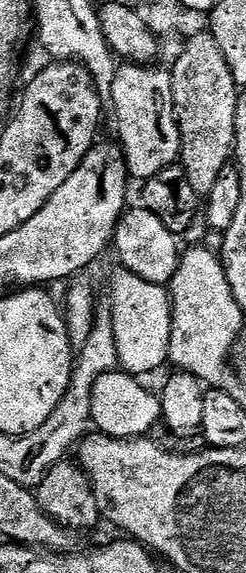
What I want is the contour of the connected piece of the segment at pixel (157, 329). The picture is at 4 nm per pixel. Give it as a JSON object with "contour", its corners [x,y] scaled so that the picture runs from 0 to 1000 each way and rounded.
{"contour":[[[480,469],[447,494],[439,534],[455,574],[472,581],[492,646],[549,658],[581,658],[638,640],[679,639],[699,581],[687,506],[663,497],[606,494],[553,476]]]}

